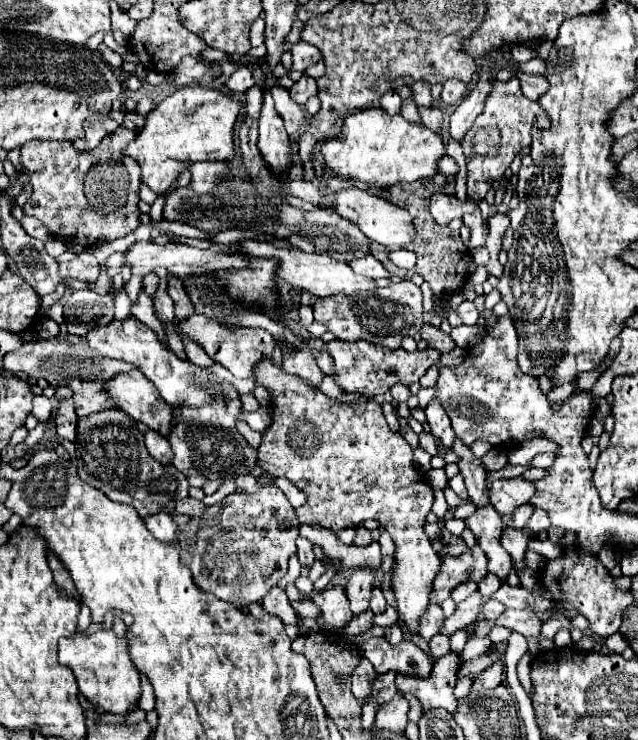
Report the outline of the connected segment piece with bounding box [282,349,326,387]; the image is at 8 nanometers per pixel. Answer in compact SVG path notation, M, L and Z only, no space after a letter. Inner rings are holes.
M306 349L294 351L294 355L284 355L282 369L284 369L288 375L294 375L294 377L304 379L304 381L310 383L312 387L318 387L320 381L326 377L326 373L316 365L316 359L314 359L314 357L310 355L310 351L306 351Z

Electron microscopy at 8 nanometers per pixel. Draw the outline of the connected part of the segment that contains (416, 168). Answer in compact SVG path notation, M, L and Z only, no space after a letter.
M366 109L344 119L340 137L326 139L320 147L326 167L338 177L354 179L370 189L388 191L396 183L432 179L438 173L438 161L446 155L442 137L426 127L408 123L402 115L386 115L384 109Z

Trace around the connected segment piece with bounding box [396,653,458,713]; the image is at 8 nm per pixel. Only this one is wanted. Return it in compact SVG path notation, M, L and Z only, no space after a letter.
M448 655L436 661L430 679L416 679L398 675L396 685L400 693L412 693L422 703L422 709L446 709L454 713L458 709L458 701L452 691L456 685L456 655Z

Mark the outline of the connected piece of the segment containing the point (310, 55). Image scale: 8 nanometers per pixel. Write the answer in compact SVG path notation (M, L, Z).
M300 41L292 45L292 71L306 71L310 65L316 65L320 61L320 51L318 47Z

